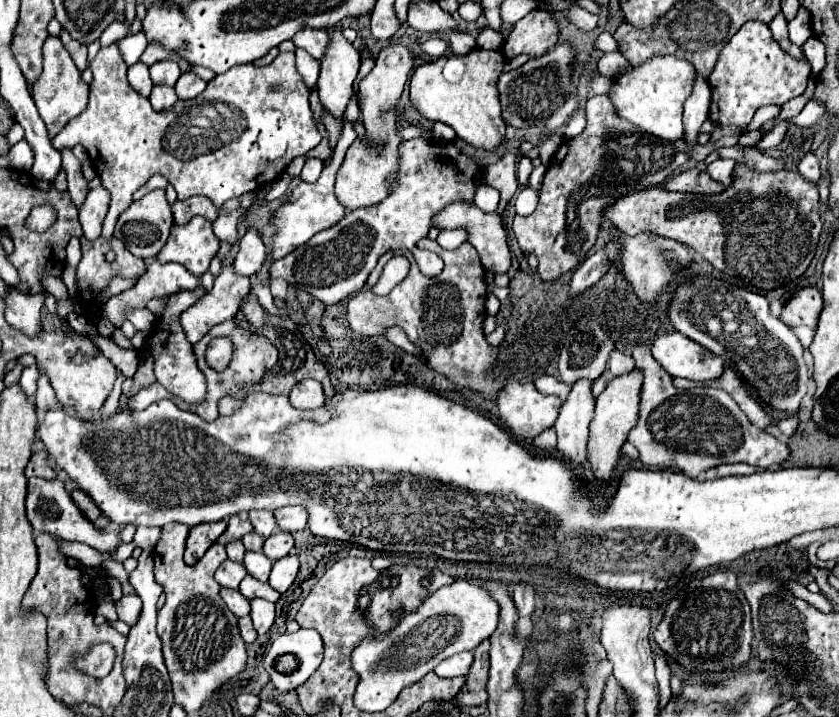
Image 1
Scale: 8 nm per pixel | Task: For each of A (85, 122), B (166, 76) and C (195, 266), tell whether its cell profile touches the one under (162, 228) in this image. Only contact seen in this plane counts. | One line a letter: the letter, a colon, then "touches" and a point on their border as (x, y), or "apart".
A: touches (119, 217)
B: apart
C: touches (165, 241)

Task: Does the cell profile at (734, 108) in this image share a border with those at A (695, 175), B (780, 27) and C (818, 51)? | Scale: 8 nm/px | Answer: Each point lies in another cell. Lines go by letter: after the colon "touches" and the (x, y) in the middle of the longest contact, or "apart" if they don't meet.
A: apart
B: touches (781, 47)
C: touches (810, 67)

